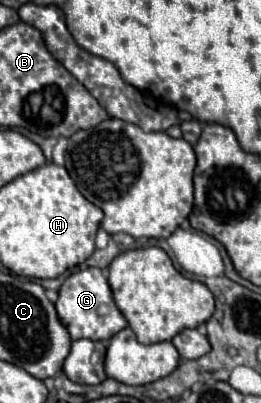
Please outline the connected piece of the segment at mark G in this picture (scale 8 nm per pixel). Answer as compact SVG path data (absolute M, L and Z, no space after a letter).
M88 267L71 274L61 290L59 290L59 300L55 302L57 316L65 324L67 332L71 334L71 340L79 338L89 338L89 340L109 340L113 334L123 330L127 326L127 320L119 312L106 273L96 267Z

